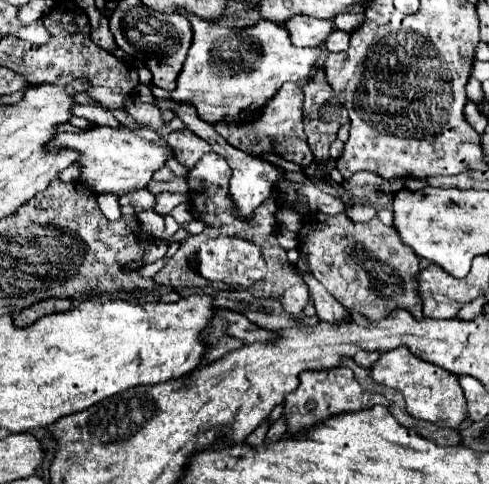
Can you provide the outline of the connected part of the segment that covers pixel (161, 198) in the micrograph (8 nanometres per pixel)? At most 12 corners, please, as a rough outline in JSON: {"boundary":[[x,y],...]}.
{"boundary":[[180,193],[156,195],[154,209],[158,215],[168,215],[172,207],[186,201]]}

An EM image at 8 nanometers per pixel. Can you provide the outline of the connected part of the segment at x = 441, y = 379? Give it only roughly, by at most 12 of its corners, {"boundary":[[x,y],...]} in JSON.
{"boundary":[[380,353],[376,383],[398,389],[406,411],[440,427],[466,419],[458,377],[410,355]]}

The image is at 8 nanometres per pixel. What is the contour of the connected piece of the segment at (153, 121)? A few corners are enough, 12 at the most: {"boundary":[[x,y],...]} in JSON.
{"boundary":[[126,101],[128,113],[144,127],[158,131],[170,121],[154,105]]}

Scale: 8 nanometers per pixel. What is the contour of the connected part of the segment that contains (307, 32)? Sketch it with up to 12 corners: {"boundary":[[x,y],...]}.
{"boundary":[[296,15],[284,27],[296,47],[320,47],[332,19]]}

